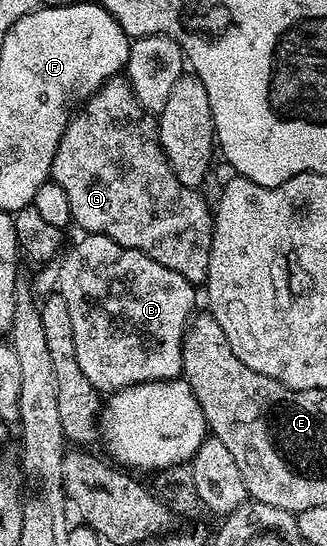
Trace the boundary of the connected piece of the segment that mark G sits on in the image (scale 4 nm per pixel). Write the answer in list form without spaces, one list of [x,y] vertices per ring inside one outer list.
[[[119,74],[105,80],[100,86],[100,90],[96,90],[96,94],[90,96],[90,99],[71,115],[68,126],[60,138],[60,146],[56,146],[56,158],[52,158],[50,179],[58,183],[64,190],[64,194],[68,194],[68,202],[72,206],[72,221],[75,225],[79,224],[83,228],[81,230],[83,233],[112,238],[112,242],[116,242],[125,248],[140,250],[144,254],[148,254],[148,258],[160,262],[160,266],[168,266],[168,270],[176,270],[176,274],[188,278],[190,284],[195,286],[205,285],[206,275],[208,274],[208,254],[210,253],[212,234],[214,233],[214,214],[211,205],[206,205],[205,198],[201,196],[203,193],[199,189],[184,186],[176,178],[172,166],[166,161],[162,144],[158,140],[158,121],[151,113],[140,106],[130,81],[126,79],[125,75]]]

